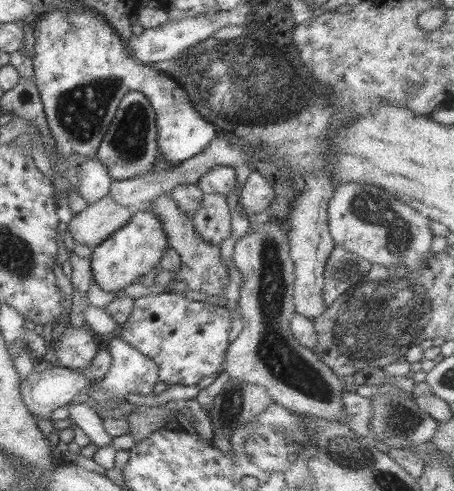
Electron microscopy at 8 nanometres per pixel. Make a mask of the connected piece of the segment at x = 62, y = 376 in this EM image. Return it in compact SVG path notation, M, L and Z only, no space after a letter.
M108 349L96 353L92 359L91 365L86 370L70 370L60 368L59 366L46 369L44 371L31 371L30 375L20 380L20 397L30 411L31 415L37 419L49 419L50 413L58 407L64 407L66 403L70 402L72 397L78 393L82 388L86 388L90 384L92 378L102 378L108 372L111 365L111 359L115 356L114 349Z

